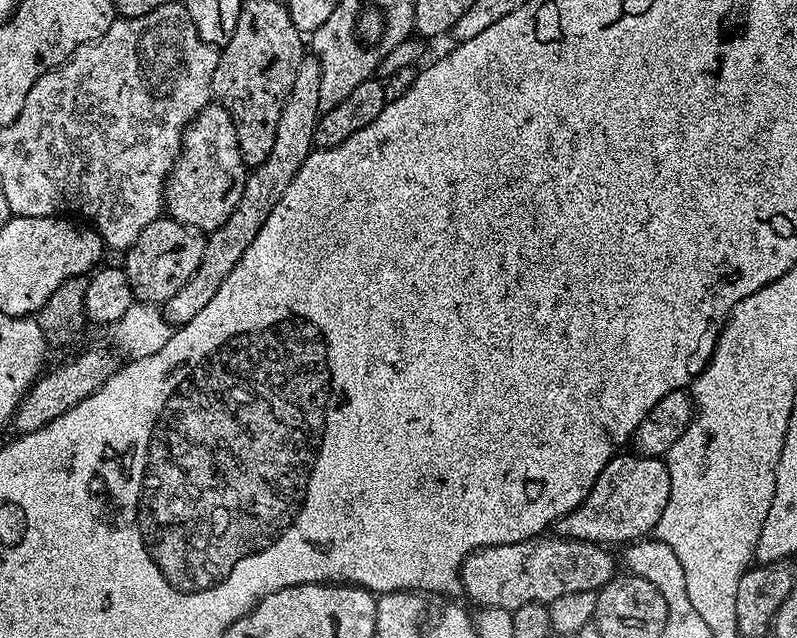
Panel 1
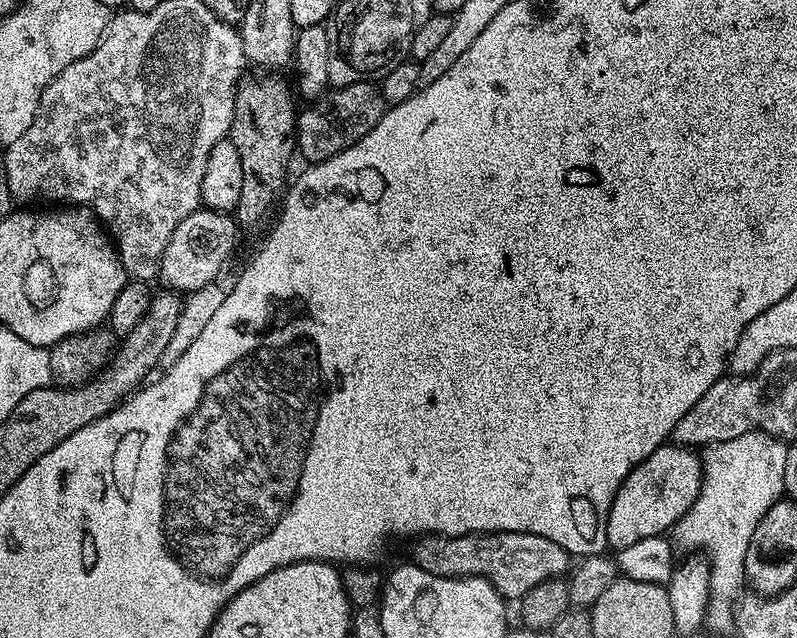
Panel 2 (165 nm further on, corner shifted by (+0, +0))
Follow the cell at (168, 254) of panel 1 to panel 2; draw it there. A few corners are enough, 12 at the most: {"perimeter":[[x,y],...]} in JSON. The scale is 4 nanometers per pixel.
{"perimeter":[[201,207],[166,242],[159,283],[177,294],[213,283],[237,221]]}

